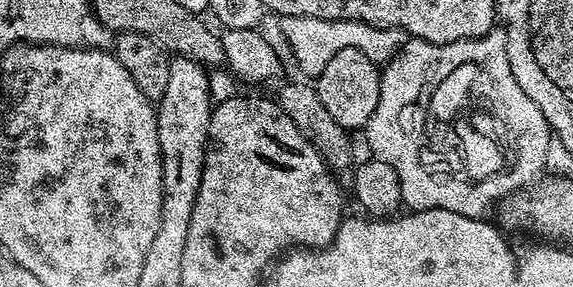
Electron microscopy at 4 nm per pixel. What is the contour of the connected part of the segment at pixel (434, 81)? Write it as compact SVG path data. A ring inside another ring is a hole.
M494 27L492 32L480 36L477 40L460 40L450 44L432 44L426 40L406 39L405 45L384 65L379 86L379 104L375 112L365 123L363 135L369 143L372 159L387 162L395 174L399 174L401 202L406 209L414 212L446 208L455 210L455 214L484 217L485 207L489 200L496 196L505 196L508 192L516 193L530 187L546 171L547 142L551 129L547 118L543 118L543 110L527 98L523 88L515 82L510 73L509 59L505 49L504 27ZM464 64L475 64L482 68L492 68L494 86L499 100L491 101L492 130L495 134L513 135L513 147L506 145L505 155L513 156L513 165L493 177L484 186L474 186L468 182L461 184L441 185L433 176L425 176L425 168L421 165L421 135L425 132L425 115L429 112L429 103L433 100L433 91L440 86L456 68Z

